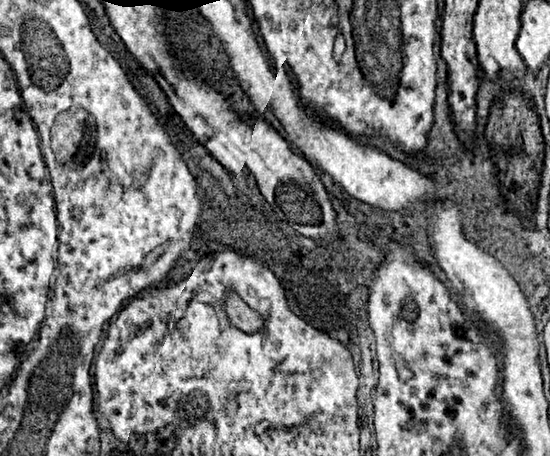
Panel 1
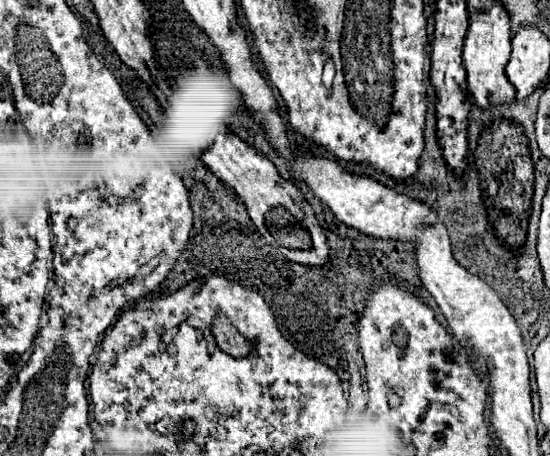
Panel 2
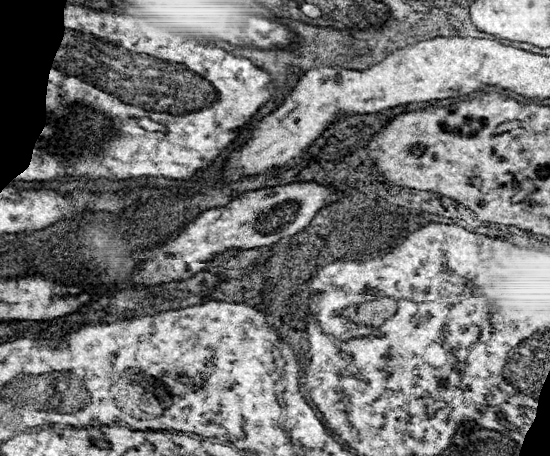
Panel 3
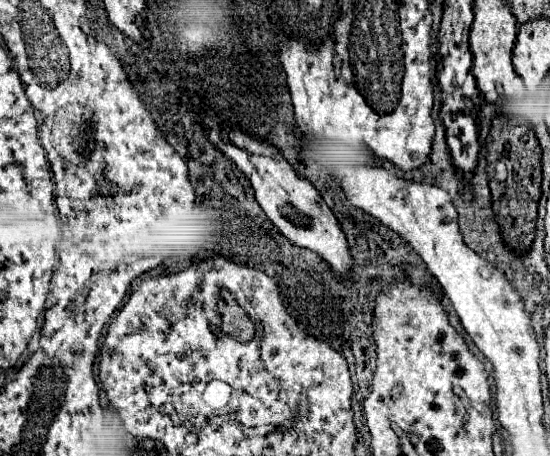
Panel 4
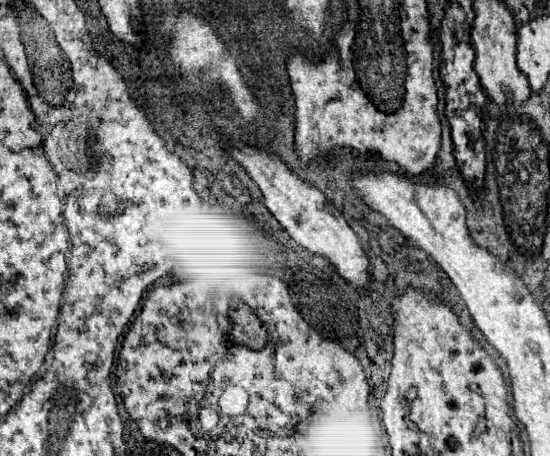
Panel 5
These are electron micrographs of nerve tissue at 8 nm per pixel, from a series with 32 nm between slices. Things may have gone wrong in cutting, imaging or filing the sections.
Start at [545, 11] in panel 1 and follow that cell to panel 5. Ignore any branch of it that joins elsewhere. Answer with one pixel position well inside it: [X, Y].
[540, 44]

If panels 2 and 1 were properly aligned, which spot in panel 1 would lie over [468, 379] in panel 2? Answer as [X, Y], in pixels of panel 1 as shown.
[479, 355]

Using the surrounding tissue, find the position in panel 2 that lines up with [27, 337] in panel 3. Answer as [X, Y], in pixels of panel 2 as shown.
[80, 24]

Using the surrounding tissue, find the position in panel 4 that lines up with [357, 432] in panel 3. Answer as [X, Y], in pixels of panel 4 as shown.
[117, 348]

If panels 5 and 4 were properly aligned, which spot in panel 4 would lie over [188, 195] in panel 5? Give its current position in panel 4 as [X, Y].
[180, 187]

